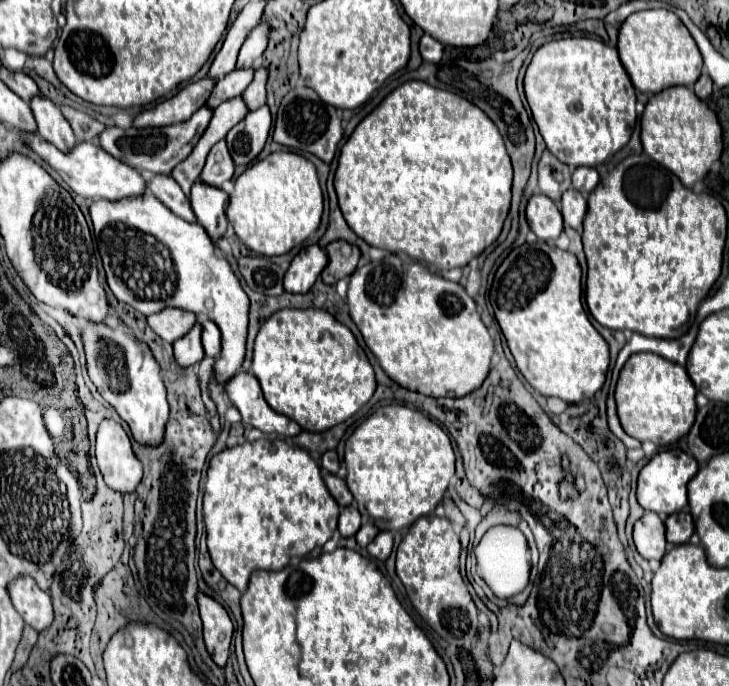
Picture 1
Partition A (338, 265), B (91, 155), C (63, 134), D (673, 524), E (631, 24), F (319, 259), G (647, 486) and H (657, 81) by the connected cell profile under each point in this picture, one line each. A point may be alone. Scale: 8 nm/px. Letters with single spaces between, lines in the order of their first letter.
A
B
C
D
E H
F
G

